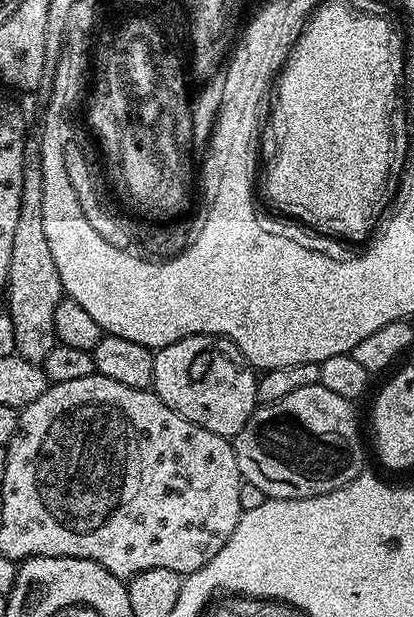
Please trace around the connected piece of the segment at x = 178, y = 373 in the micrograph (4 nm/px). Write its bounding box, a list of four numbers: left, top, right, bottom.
[154,334,259,440]

